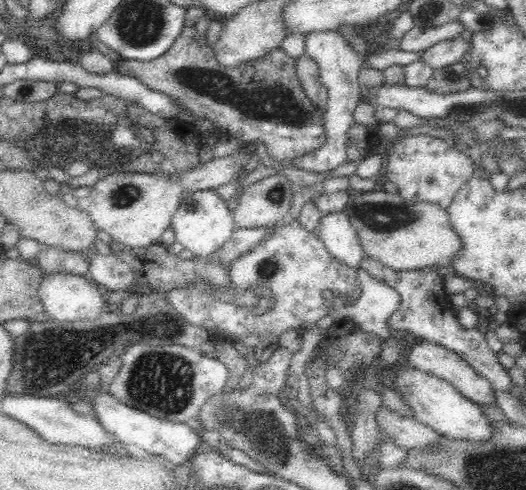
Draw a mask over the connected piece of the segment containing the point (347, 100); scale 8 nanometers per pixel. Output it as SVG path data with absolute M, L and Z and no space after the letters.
M312 32L306 36L306 54L318 64L320 70L320 78L324 82L324 86L328 88L330 94L330 102L328 102L328 110L324 114L324 128L326 128L326 144L316 150L314 154L296 160L296 162L288 162L288 164L276 164L276 166L292 166L292 168L300 168L306 172L316 172L316 174L326 174L336 170L338 166L342 166L348 160L348 130L354 124L354 112L360 104L360 90L362 84L358 84L358 74L360 74L360 64L362 64L362 56L358 56L354 52L354 48L348 46L348 42L338 34L338 32Z

